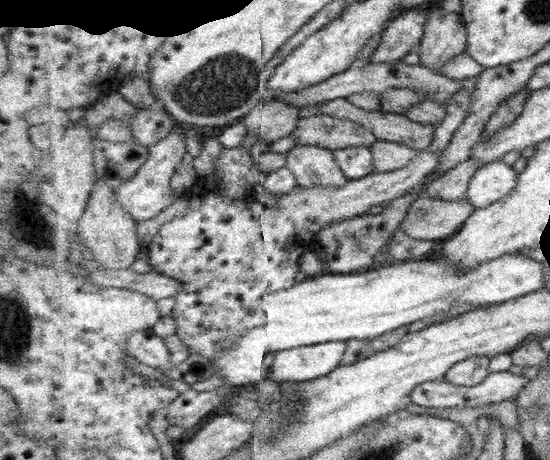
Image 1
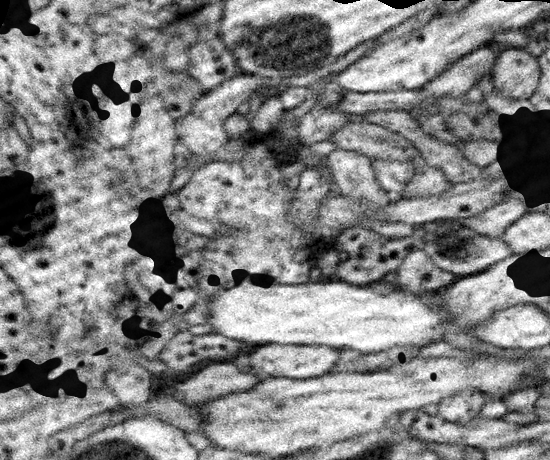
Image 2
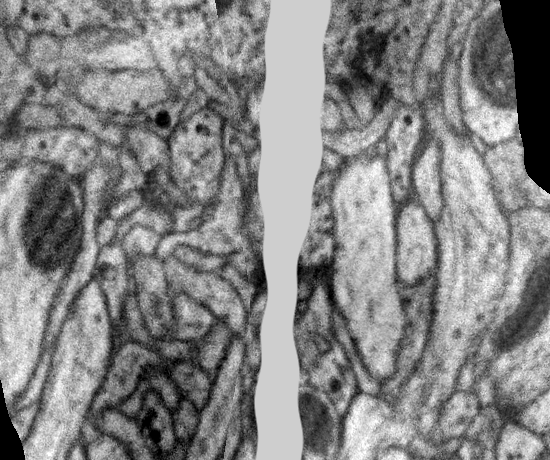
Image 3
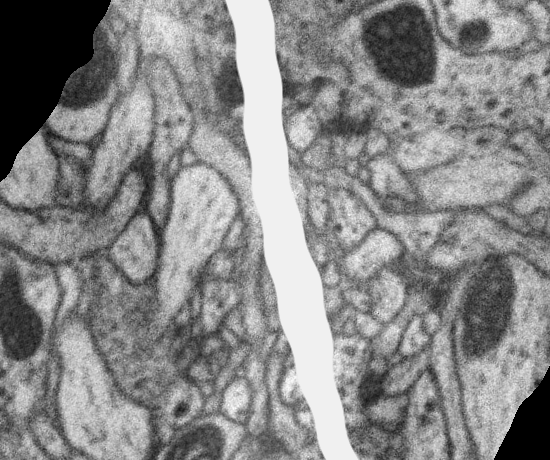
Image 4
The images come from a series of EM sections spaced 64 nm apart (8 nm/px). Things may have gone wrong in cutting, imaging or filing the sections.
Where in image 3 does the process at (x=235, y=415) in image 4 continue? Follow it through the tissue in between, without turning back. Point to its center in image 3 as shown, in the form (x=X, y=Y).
(x=210, y=289)

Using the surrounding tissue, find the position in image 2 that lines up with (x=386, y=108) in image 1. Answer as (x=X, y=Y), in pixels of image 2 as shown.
(x=441, y=135)

